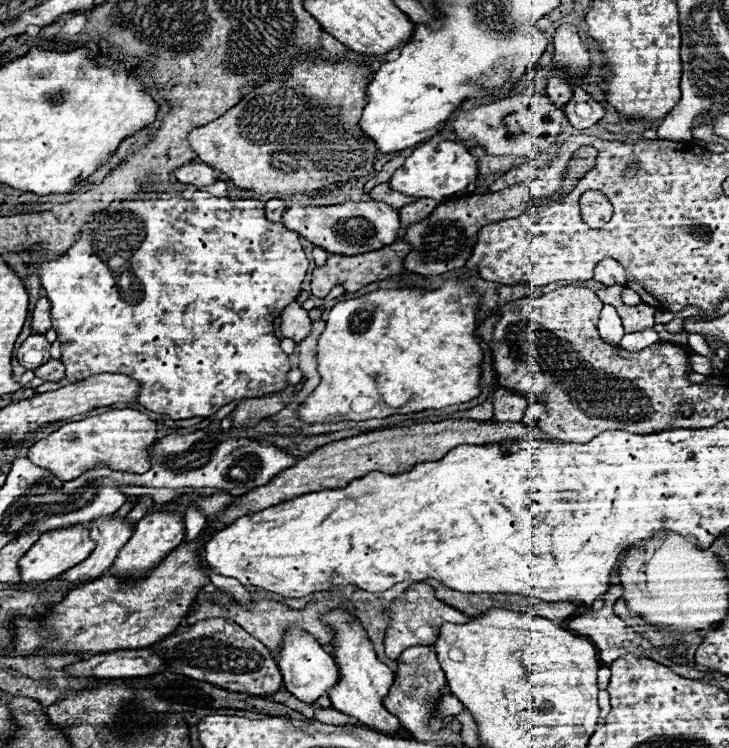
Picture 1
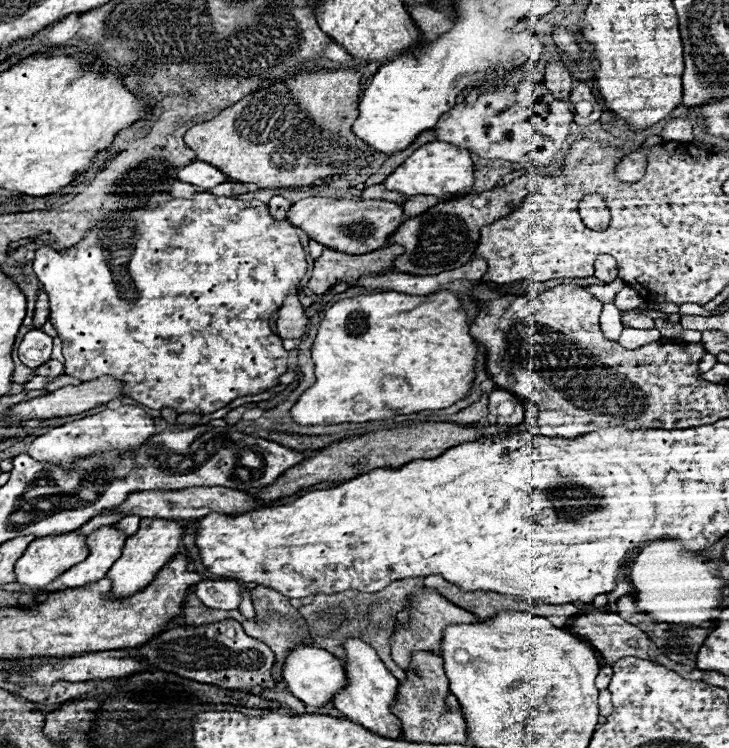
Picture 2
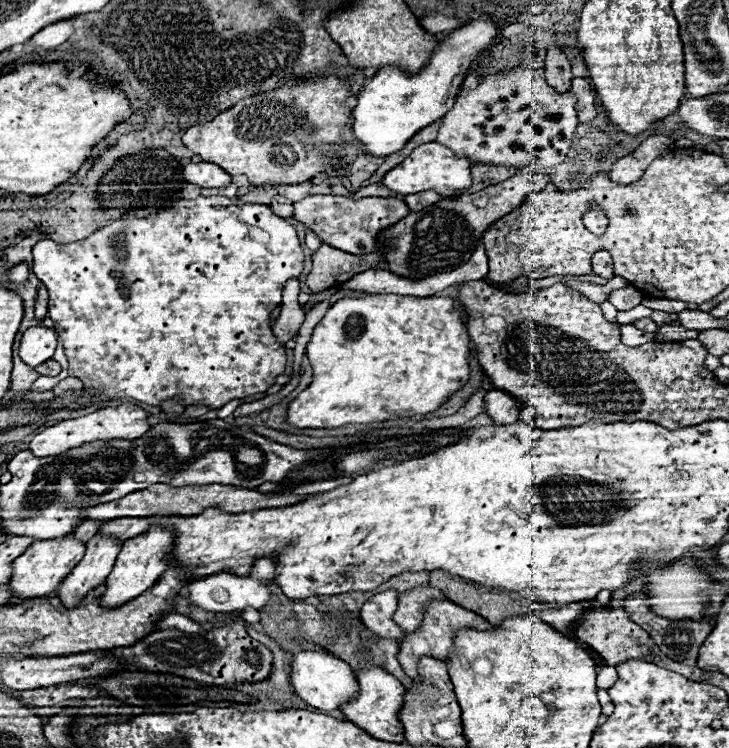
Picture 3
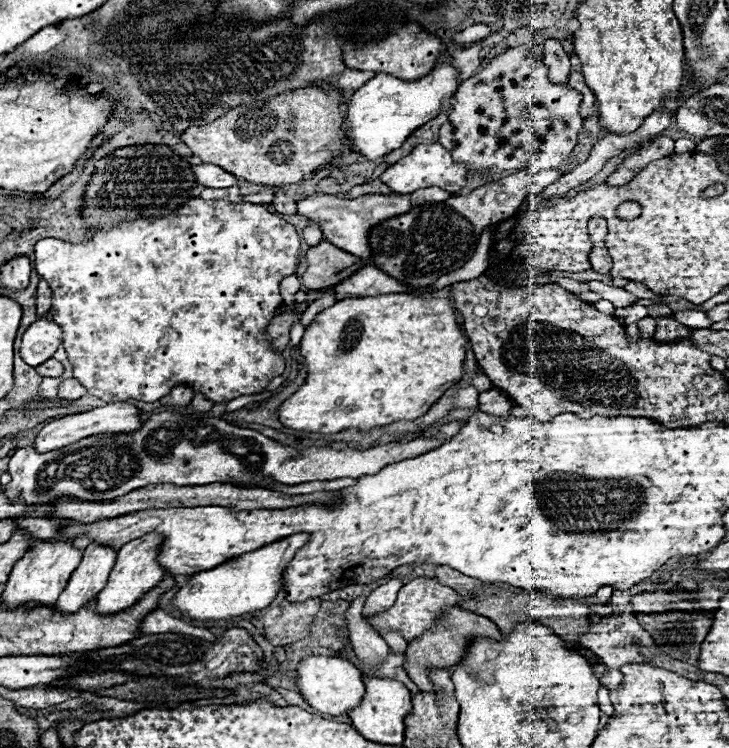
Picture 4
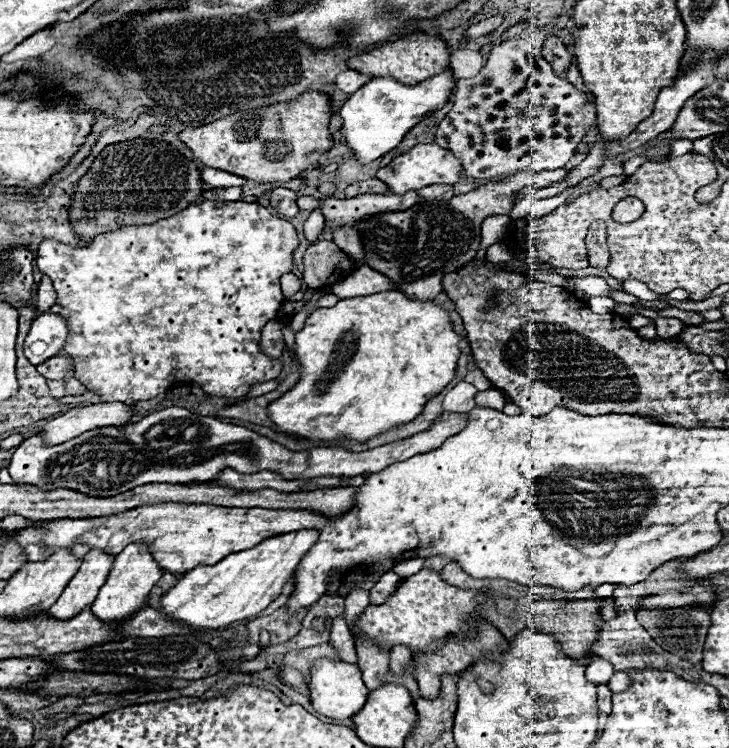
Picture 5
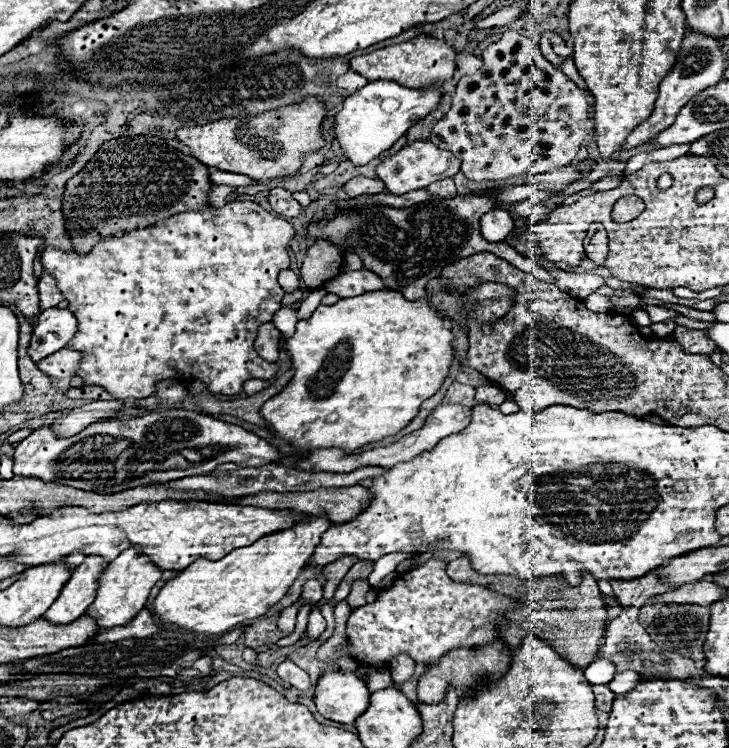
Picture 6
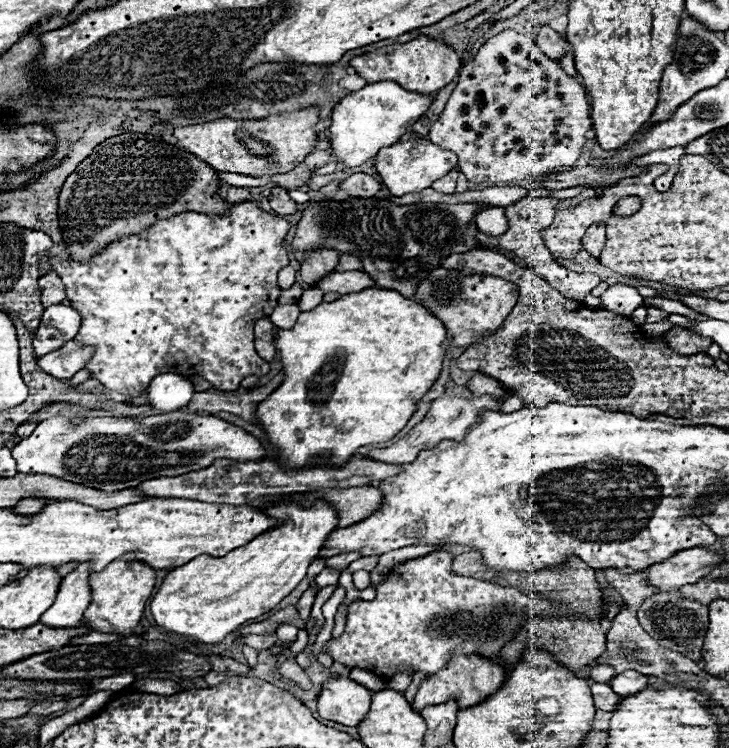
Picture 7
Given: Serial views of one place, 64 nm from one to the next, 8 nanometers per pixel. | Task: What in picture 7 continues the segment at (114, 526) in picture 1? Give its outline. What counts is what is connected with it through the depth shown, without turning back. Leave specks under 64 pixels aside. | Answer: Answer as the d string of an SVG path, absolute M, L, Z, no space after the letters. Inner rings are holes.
M80 564L74 572L62 578L54 604L40 616L40 622L52 628L74 628L80 624L84 610L92 602L90 594L90 564Z

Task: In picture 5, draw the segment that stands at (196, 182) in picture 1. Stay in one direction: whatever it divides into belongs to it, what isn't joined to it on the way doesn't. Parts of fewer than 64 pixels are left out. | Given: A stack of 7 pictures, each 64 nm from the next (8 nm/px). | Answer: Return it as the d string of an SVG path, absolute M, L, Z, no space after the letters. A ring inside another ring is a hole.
M200 166L200 176L210 188L230 188L230 186L242 186L246 182L236 174L230 174L218 168L208 168L208 166Z

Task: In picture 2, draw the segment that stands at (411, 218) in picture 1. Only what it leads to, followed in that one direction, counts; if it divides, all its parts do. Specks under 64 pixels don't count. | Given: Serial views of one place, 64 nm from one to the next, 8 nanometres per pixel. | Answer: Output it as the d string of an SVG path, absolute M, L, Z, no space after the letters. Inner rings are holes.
M412 196L408 202L402 204L404 208L404 218L414 218L414 216L420 216L422 212L426 212L428 208L436 206L440 200L436 196Z

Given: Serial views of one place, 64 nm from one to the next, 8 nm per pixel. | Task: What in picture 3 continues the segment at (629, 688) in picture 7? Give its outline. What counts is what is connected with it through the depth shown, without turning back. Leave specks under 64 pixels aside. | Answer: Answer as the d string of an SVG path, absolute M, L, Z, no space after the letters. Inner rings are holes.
M604 666L604 668L600 670L600 674L598 674L598 682L596 682L596 686L608 690L616 680L618 680L618 676L616 676L616 668L614 668L614 666Z

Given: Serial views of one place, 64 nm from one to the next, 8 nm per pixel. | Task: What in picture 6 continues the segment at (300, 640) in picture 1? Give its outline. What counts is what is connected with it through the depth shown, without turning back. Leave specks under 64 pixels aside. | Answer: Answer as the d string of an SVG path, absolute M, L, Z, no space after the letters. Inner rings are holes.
M324 670L314 688L314 702L324 718L352 724L368 708L370 692L356 670Z

